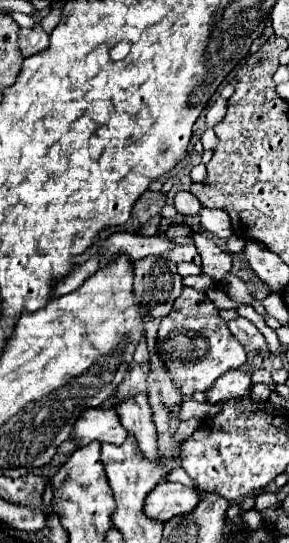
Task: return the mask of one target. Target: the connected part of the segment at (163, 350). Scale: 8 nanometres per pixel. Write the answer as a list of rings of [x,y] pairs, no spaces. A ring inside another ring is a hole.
[[[183,287],[181,295],[173,301],[169,315],[163,317],[155,349],[183,397],[193,397],[195,391],[211,389],[223,373],[239,369],[247,359],[243,345],[231,335],[227,323],[219,317],[215,303],[193,287]]]

